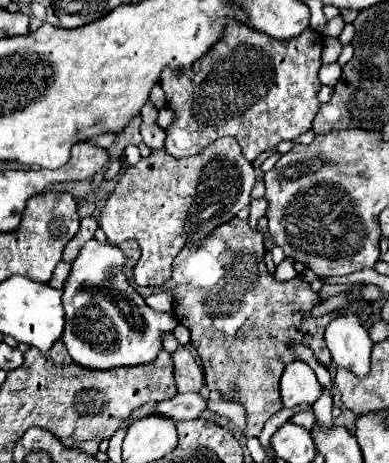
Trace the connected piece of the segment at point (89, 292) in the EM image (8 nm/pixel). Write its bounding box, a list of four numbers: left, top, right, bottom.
[61,241,177,369]

